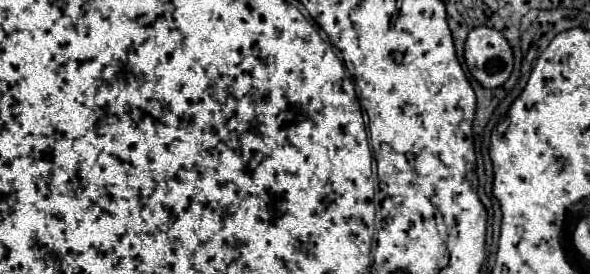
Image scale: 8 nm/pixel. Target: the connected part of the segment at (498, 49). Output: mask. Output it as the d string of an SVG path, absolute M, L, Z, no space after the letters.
M479 26L467 36L465 62L471 76L481 86L497 88L511 76L513 52L501 32Z

